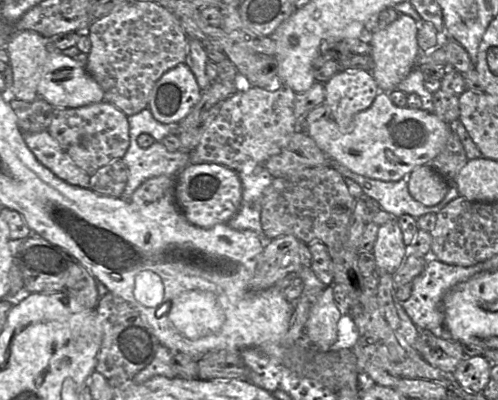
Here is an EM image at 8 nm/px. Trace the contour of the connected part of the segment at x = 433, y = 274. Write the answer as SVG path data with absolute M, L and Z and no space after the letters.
M429 257L422 273L413 279L411 295L402 303L402 307L419 330L429 330L438 337L450 339L444 327L443 298L457 284L467 281L482 271L482 262L474 266L463 267Z

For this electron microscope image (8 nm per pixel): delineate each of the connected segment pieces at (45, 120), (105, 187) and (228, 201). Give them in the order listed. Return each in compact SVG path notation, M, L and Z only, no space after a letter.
M38 97L28 102L12 98L9 104L23 133L37 133L48 129L54 107L44 99Z
M123 158L99 168L90 176L90 189L94 192L121 198L128 182L129 169Z
M216 163L189 164L178 173L176 200L186 219L201 228L228 223L242 201L242 184L236 171Z

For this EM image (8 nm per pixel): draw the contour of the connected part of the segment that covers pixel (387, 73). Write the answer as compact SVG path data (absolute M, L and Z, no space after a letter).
M401 14L391 24L385 27L377 27L372 32L373 76L378 88L385 93L395 90L397 85L414 68L415 59L419 53L417 43L418 24L409 15Z

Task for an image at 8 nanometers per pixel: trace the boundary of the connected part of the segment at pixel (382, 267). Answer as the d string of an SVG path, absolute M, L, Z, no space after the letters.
M397 219L379 226L372 254L375 258L376 276L394 274L407 254L407 246Z

